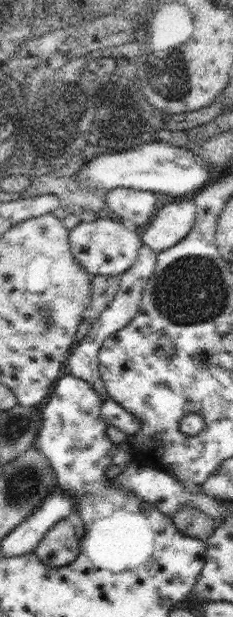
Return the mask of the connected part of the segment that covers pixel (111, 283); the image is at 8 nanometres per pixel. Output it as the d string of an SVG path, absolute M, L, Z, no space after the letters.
M98 274L93 276L91 280L90 305L84 310L82 319L92 323L98 319L99 315L114 299L121 282L121 275L105 276Z

